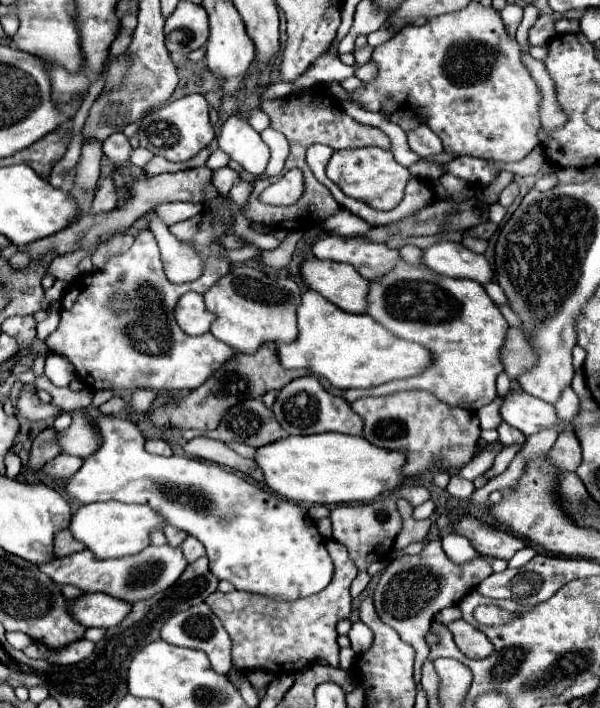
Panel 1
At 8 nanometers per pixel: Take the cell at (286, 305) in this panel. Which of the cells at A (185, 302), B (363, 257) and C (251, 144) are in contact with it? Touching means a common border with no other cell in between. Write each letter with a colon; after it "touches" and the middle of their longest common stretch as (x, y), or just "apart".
A: touches (208, 311)
B: apart
C: apart

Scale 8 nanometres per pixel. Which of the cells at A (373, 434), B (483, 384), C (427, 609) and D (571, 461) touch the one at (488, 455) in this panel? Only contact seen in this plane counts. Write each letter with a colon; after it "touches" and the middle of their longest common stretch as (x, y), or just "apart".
A: touches (469, 461)
B: apart
C: apart
D: apart

